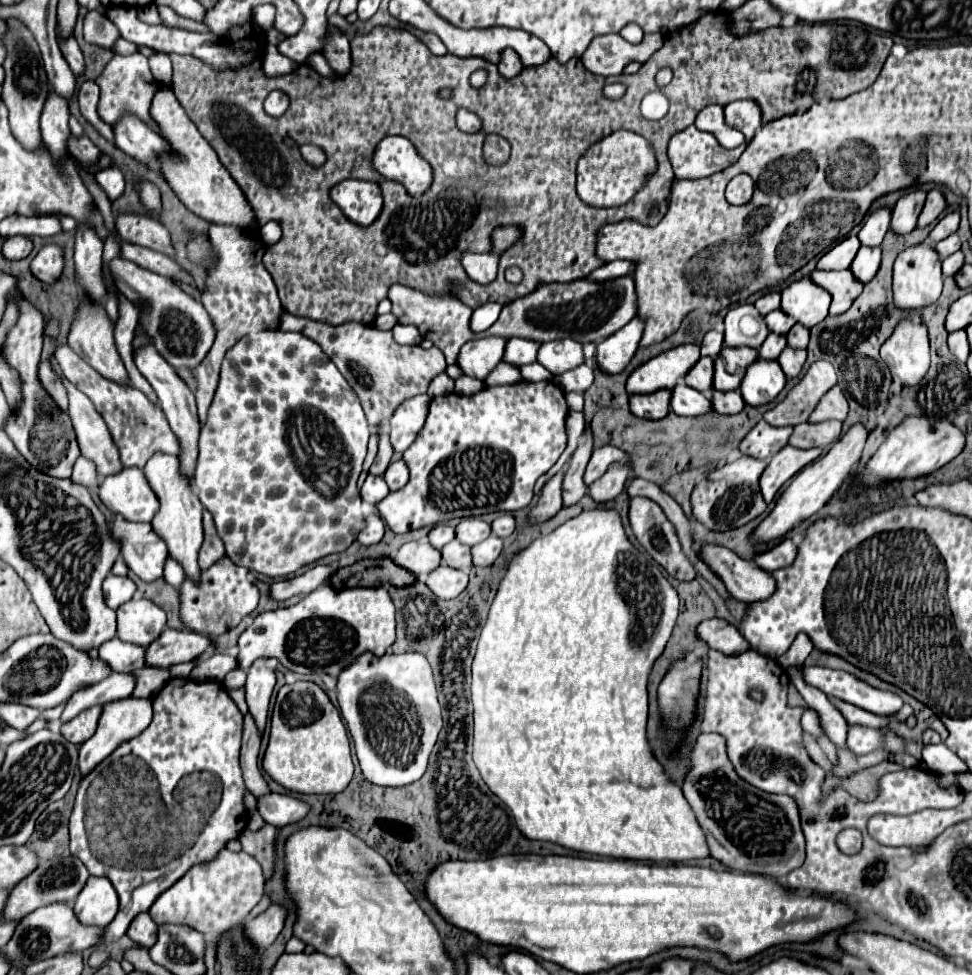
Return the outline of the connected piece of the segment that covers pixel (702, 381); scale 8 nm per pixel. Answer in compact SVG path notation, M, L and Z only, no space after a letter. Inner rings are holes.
M700 357L698 363L686 373L684 381L692 389L698 389L700 393L708 393L712 389L712 373L714 373L714 361L710 357Z

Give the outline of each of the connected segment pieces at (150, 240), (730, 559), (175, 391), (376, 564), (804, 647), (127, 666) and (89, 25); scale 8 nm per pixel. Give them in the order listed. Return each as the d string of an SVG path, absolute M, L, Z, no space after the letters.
M120 215L116 221L116 229L120 237L124 237L124 241L128 243L154 249L172 259L176 255L168 229L148 215Z
M704 543L696 549L696 553L708 565L708 569L722 579L726 591L734 599L752 603L764 601L764 597L774 593L776 583L772 581L772 575L760 569L756 563L738 557L734 551Z
M152 339L148 343L148 349L140 349L140 353L136 353L134 357L136 361L136 367L138 371L148 379L148 383L152 385L152 389L156 391L158 395L158 401L160 401L160 407L180 443L180 453L178 453L178 461L180 461L180 473L182 477L186 477L188 481L194 479L194 469L196 469L196 461L198 461L198 437L200 437L200 419L198 419L198 411L196 411L196 401L194 401L194 393L190 391L190 387L180 381L180 377L176 375L174 367L168 365L154 349L152 345Z
M360 559L348 567L340 567L330 577L330 583L336 591L346 587L404 587L414 583L414 577L406 569L400 569L392 559Z
M800 633L790 645L790 649L776 659L776 665L780 665L782 669L788 669L792 665L802 665L804 659L810 655L810 651L812 651L812 641L804 633Z
M118 637L102 643L98 647L100 659L114 671L136 671L144 667L144 649L138 645L128 645Z
M88 11L88 15L84 17L84 39L88 43L110 49L118 37L118 29L112 25L112 21L108 21L106 15L102 15L100 11Z

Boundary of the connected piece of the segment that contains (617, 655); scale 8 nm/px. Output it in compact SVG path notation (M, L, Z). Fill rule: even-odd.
M590 509L578 517L568 519L552 533L534 539L524 551L520 551L508 565L504 579L500 581L498 593L492 601L488 621L482 629L478 649L472 663L472 705L474 705L474 763L488 785L512 811L516 827L530 841L550 841L572 851L614 857L614 859L636 859L636 861L672 861L684 863L692 859L710 857L706 835L688 805L682 789L666 775L664 767L656 761L648 737L648 673L656 657L664 651L664 645L672 633L678 617L678 593L662 575L662 571L646 571L646 557L628 541L622 527L620 513L616 509ZM640 615L648 617L648 637L638 639Z

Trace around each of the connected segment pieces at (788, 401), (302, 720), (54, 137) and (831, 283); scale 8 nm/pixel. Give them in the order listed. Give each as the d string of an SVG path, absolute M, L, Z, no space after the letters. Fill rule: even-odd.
M816 361L810 365L806 375L788 391L788 395L770 411L764 413L764 419L774 427L798 425L808 421L812 409L820 397L836 385L836 371L828 361Z
M296 681L278 691L264 771L282 787L298 793L340 793L354 775L350 741L340 711L328 695L310 681Z
M50 89L40 117L40 131L42 131L42 141L48 145L50 153L56 159L68 155L66 151L66 139L70 135L68 119L70 119L68 101Z
M850 269L814 271L810 277L816 281L816 285L824 287L832 295L832 315L846 313L850 305L856 301L856 297L862 293L862 285Z

